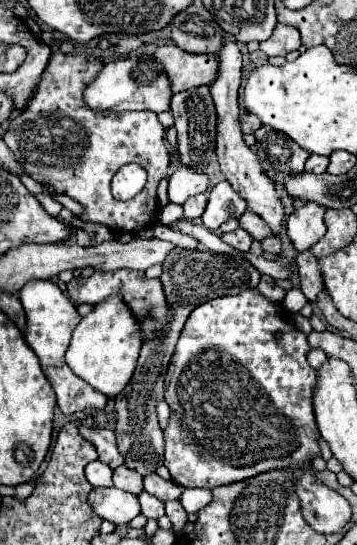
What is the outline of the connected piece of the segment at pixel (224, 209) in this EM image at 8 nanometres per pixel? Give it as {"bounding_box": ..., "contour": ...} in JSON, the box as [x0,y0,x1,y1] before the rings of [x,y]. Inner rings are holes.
{"bounding_box":[202,182,246,230],"contour":[[[218,182],[208,198],[208,206],[202,214],[202,222],[210,230],[218,230],[220,224],[240,218],[242,212],[246,210],[246,202],[236,194],[236,190],[226,182]]]}

